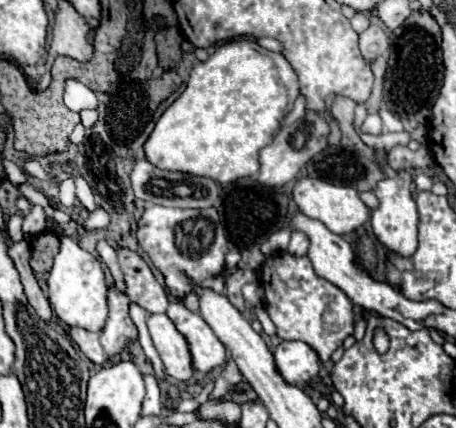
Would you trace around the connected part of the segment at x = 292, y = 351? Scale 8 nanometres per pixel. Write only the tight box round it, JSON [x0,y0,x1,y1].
[274,342,322,384]

